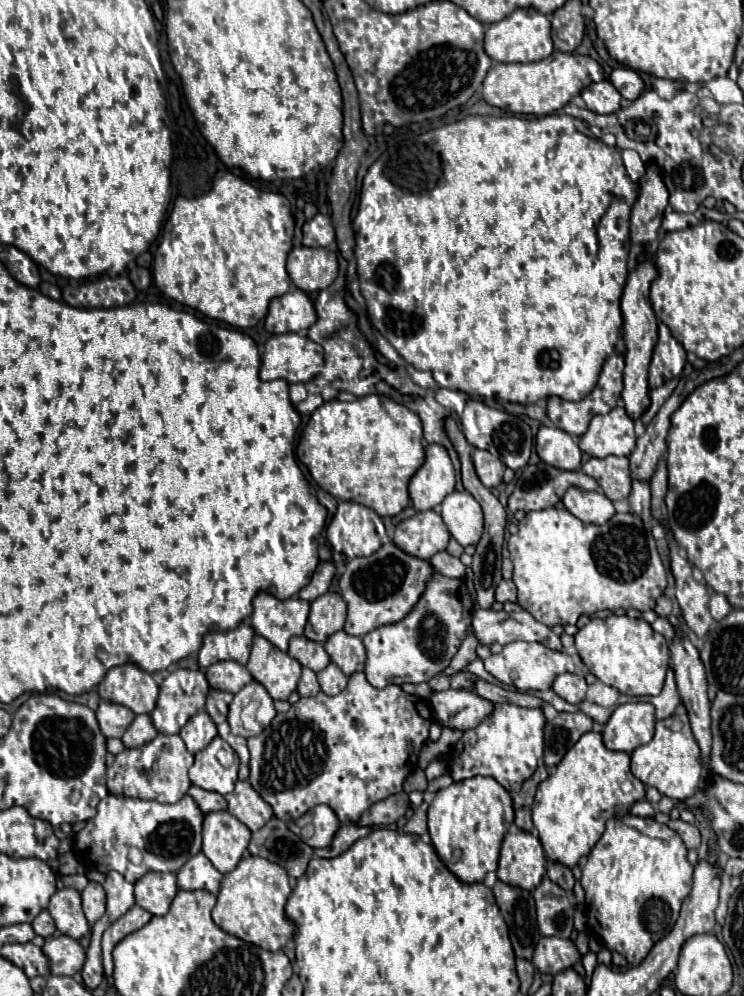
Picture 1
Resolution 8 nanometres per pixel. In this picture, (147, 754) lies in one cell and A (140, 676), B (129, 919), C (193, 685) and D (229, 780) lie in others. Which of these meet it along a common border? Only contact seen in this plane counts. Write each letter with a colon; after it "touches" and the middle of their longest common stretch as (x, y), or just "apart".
A: apart
B: apart
C: touches (168, 733)
D: touches (188, 771)

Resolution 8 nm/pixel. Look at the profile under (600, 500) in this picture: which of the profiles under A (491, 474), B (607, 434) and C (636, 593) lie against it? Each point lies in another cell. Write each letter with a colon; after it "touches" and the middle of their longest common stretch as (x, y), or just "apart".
A: apart
B: apart
C: touches (588, 522)

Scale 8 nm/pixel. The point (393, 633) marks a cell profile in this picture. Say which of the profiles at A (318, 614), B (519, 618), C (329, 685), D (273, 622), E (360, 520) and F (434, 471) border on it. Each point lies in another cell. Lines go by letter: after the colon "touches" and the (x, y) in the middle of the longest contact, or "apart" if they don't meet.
A: apart
B: touches (472, 619)
C: apart
D: apart
E: apart
F: apart

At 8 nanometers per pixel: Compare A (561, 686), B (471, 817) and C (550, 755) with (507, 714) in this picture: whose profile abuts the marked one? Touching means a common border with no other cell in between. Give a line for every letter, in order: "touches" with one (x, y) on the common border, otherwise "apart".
A: apart
B: touches (489, 777)
C: touches (543, 742)

